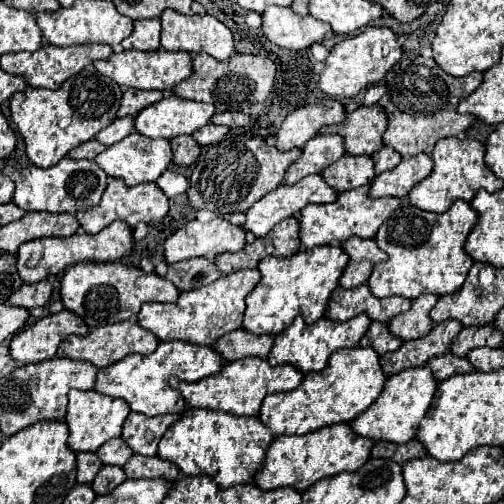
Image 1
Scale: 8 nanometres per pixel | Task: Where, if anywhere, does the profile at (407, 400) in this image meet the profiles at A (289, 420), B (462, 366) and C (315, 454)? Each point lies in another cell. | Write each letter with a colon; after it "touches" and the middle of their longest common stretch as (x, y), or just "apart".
A: touches (372, 402)
B: touches (432, 373)
C: touches (359, 433)

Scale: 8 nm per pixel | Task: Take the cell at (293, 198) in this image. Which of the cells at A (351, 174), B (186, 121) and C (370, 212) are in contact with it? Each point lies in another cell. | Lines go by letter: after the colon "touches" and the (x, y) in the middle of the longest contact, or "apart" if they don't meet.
A: touches (328, 183)
B: apart
C: touches (318, 203)

